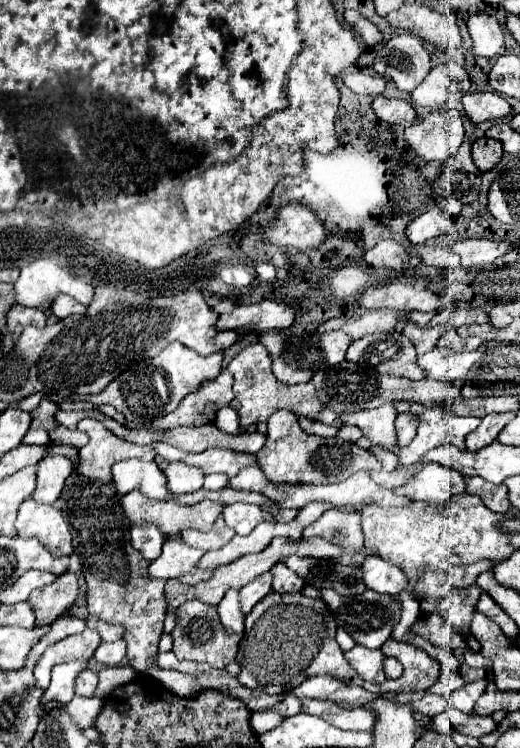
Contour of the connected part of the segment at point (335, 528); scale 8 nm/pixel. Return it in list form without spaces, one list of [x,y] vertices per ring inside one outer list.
[[[328,510],[316,522],[304,528],[304,538],[310,536],[322,536],[336,542],[342,536],[350,536],[350,548],[360,550],[364,544],[364,536],[360,532],[360,514]]]

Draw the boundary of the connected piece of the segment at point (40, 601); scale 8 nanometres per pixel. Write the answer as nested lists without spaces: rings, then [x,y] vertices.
[[[66,572],[54,584],[42,590],[34,590],[28,602],[36,612],[36,624],[44,626],[64,616],[72,608],[76,598],[78,598],[78,578],[76,574]]]

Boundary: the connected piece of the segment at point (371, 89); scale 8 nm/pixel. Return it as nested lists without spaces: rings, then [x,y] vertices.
[[[346,74],[344,84],[356,92],[356,94],[366,94],[366,96],[378,96],[386,88],[386,80],[382,76],[366,76],[366,74]]]

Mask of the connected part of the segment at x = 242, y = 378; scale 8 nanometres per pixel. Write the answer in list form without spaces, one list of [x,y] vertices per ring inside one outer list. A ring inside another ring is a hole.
[[[250,344],[246,346],[226,368],[234,376],[234,400],[230,406],[238,414],[238,422],[242,428],[248,428],[250,424],[260,424],[270,418],[276,410],[290,410],[296,416],[306,416],[308,420],[318,420],[320,410],[324,404],[316,398],[316,388],[314,384],[300,384],[300,386],[286,386],[278,382],[272,374],[270,368],[270,356],[264,346],[260,344]]]

